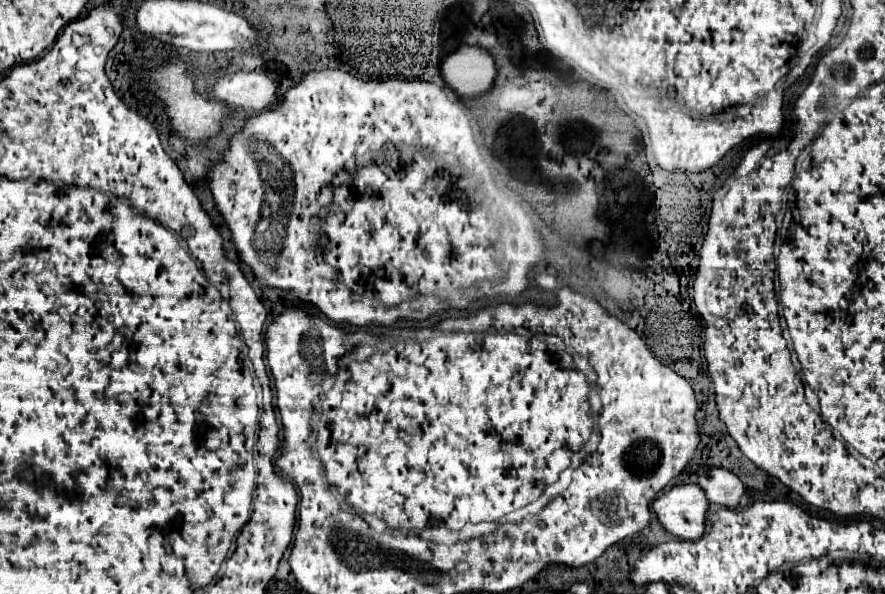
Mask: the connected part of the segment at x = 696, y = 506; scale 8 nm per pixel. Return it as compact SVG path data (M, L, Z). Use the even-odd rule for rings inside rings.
M698 484L674 486L654 502L654 512L662 526L682 540L698 540L706 532L708 512L706 492Z

